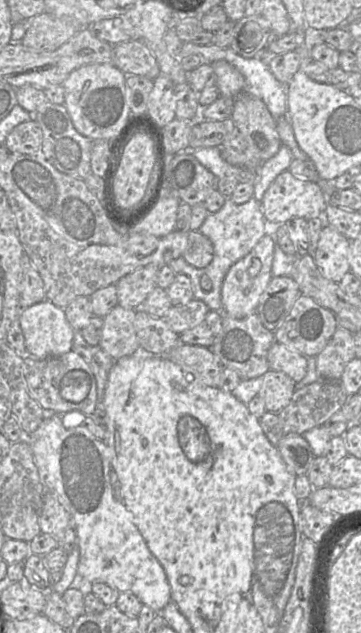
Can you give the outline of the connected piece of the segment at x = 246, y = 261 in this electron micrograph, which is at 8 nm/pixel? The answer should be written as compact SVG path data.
M265 235L246 256L229 268L220 290L224 315L241 319L255 312L259 299L272 278L274 249L274 239L270 235Z

